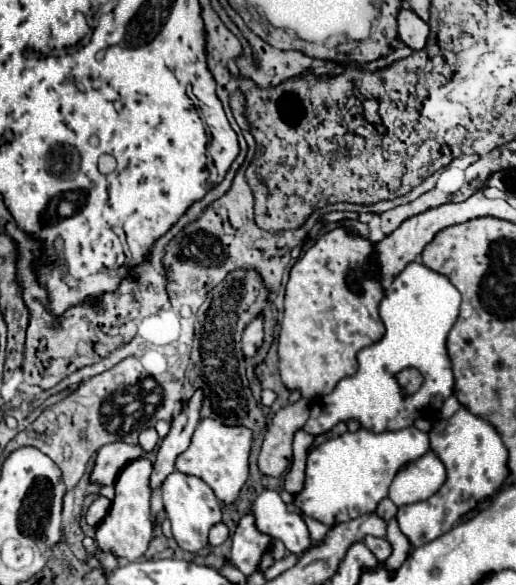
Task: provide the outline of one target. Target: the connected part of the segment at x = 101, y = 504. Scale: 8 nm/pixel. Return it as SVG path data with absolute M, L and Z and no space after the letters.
M104 497L96 499L96 501L88 507L88 511L86 511L86 523L88 523L90 527L96 527L96 525L106 517L108 509L110 509L110 501L108 501L108 499L104 499Z

